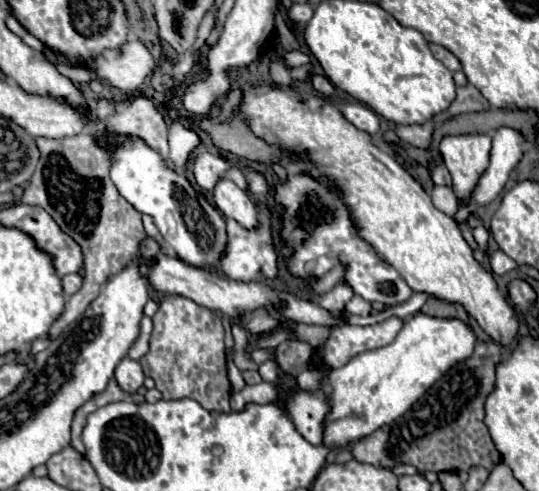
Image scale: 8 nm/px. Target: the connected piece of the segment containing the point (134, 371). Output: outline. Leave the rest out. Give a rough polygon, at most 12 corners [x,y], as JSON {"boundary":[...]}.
{"boundary":[[124,357],[114,371],[120,389],[134,395],[144,383],[140,363]]}

